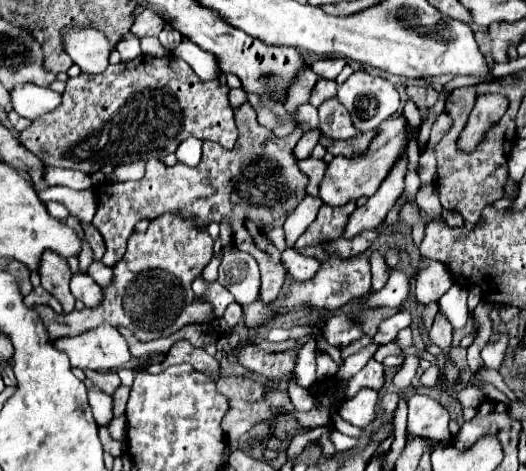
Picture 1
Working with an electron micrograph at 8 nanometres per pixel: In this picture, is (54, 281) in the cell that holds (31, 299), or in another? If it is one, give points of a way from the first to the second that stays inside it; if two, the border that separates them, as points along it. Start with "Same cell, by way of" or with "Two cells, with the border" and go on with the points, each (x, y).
Two cells, with the border (41, 285), (48, 292), (50, 292), (50, 294), (52, 294), (54, 298), (58, 299), (58, 302), (60, 302), (60, 304), (62, 305), (63, 313)

